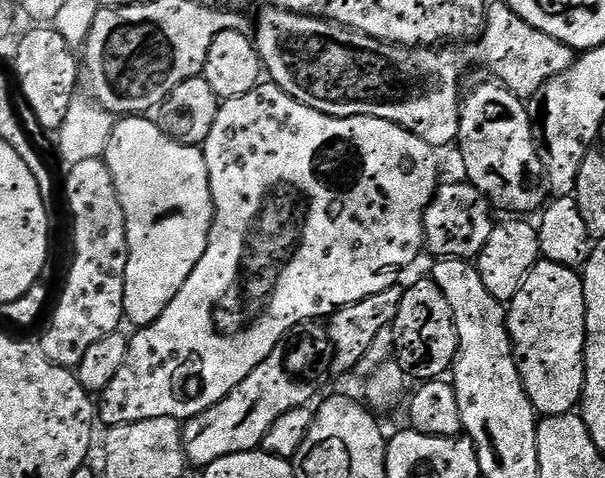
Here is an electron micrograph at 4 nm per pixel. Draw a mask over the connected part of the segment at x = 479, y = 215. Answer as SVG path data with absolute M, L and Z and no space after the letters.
M467 181L448 183L436 188L436 195L424 211L424 246L441 259L472 261L490 241L494 226L494 208L488 198Z

